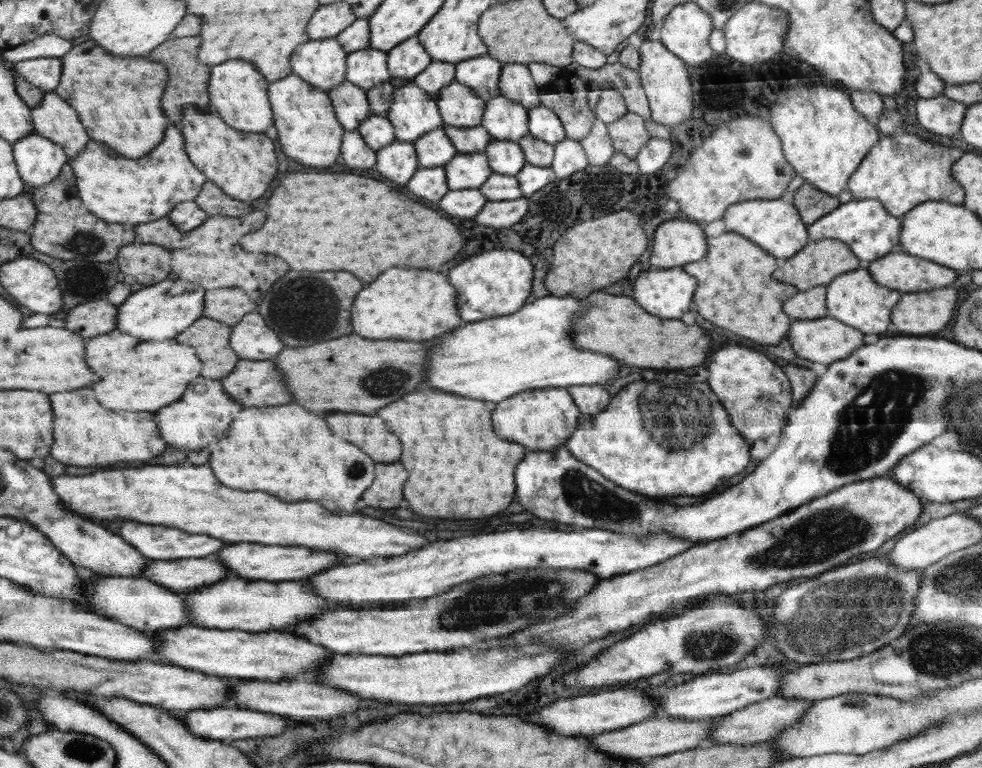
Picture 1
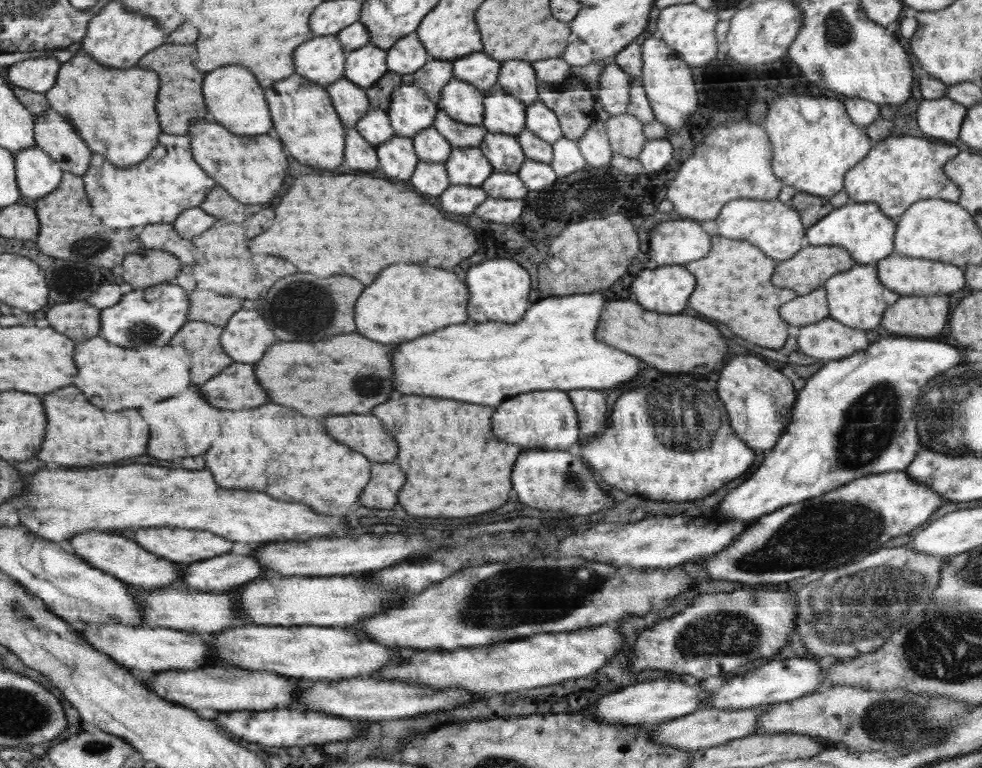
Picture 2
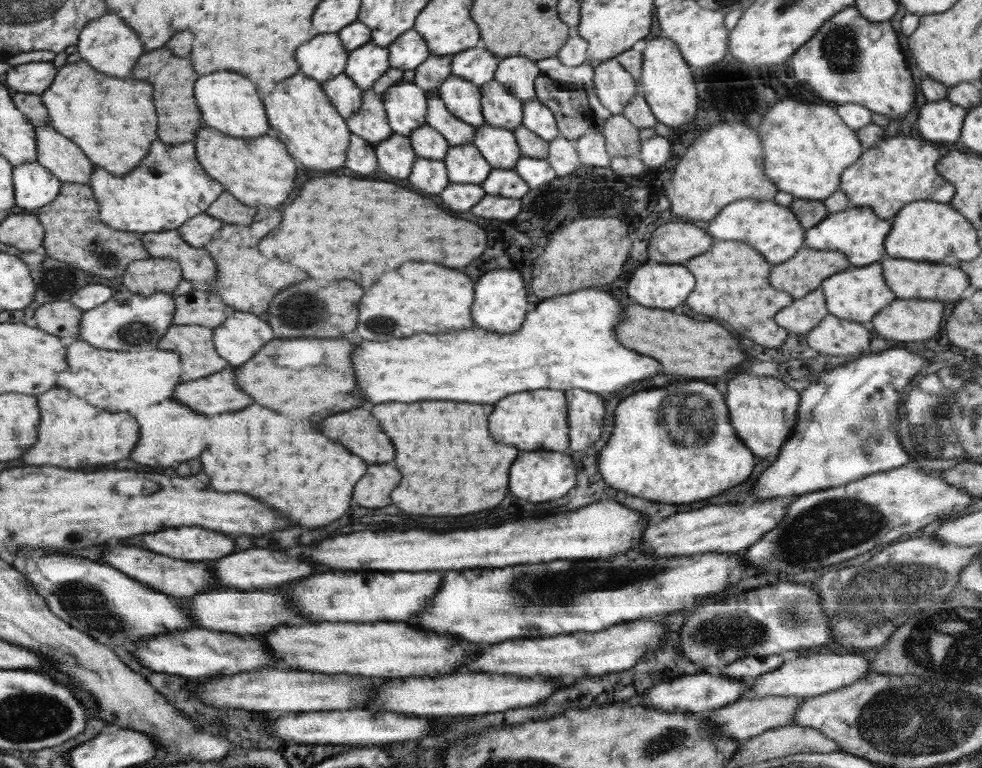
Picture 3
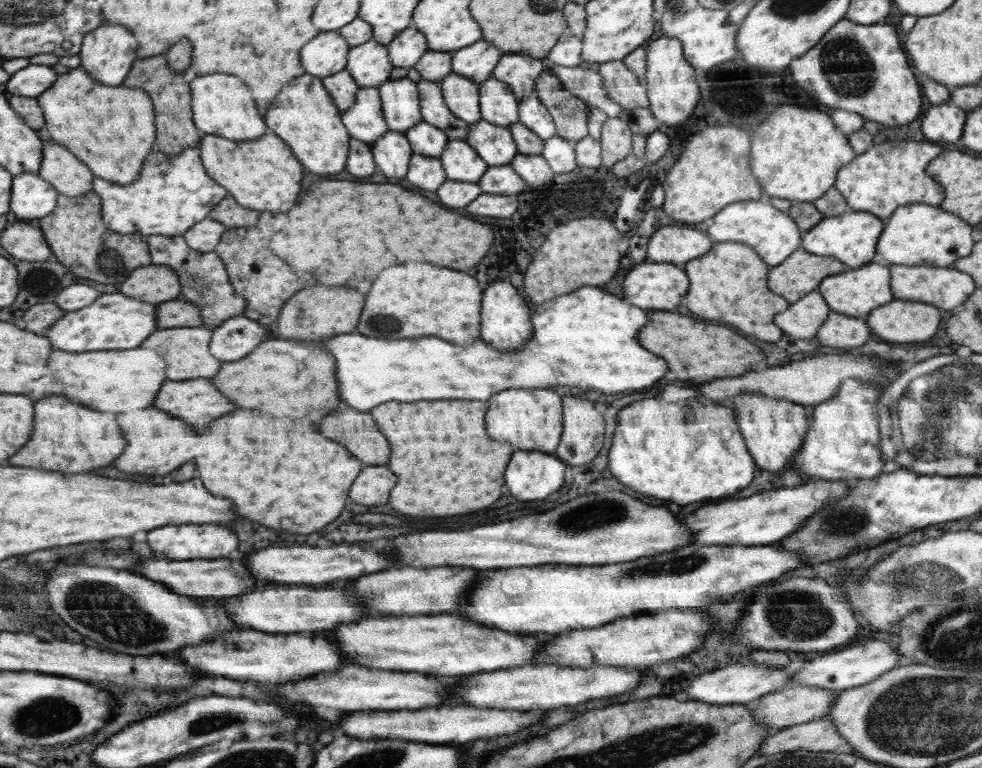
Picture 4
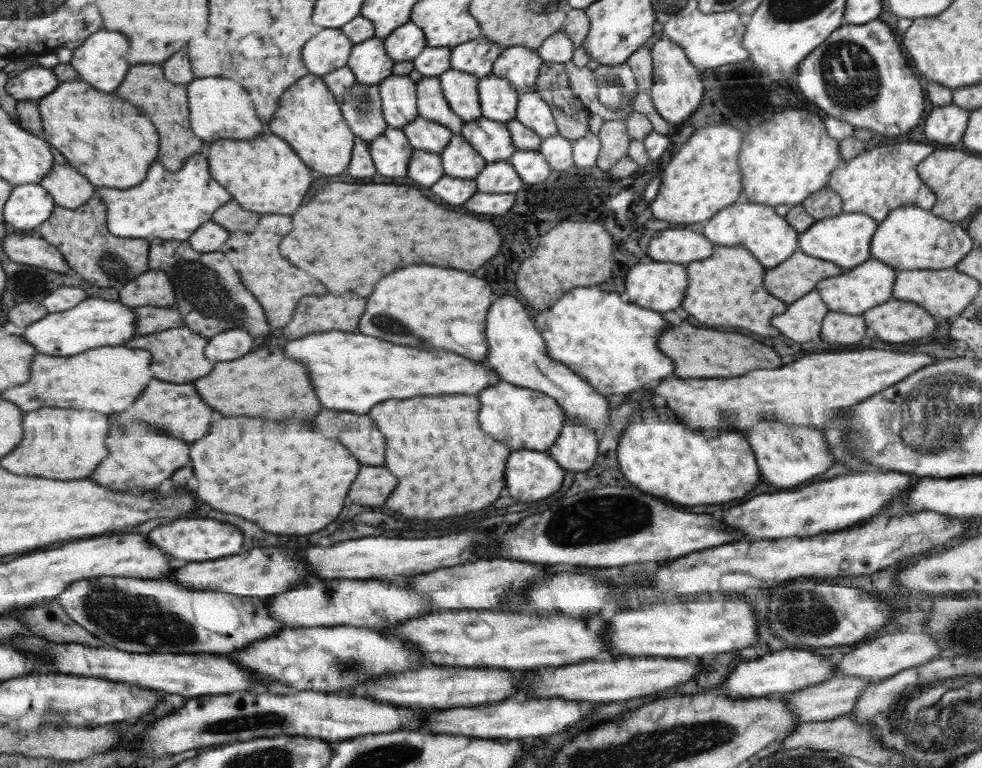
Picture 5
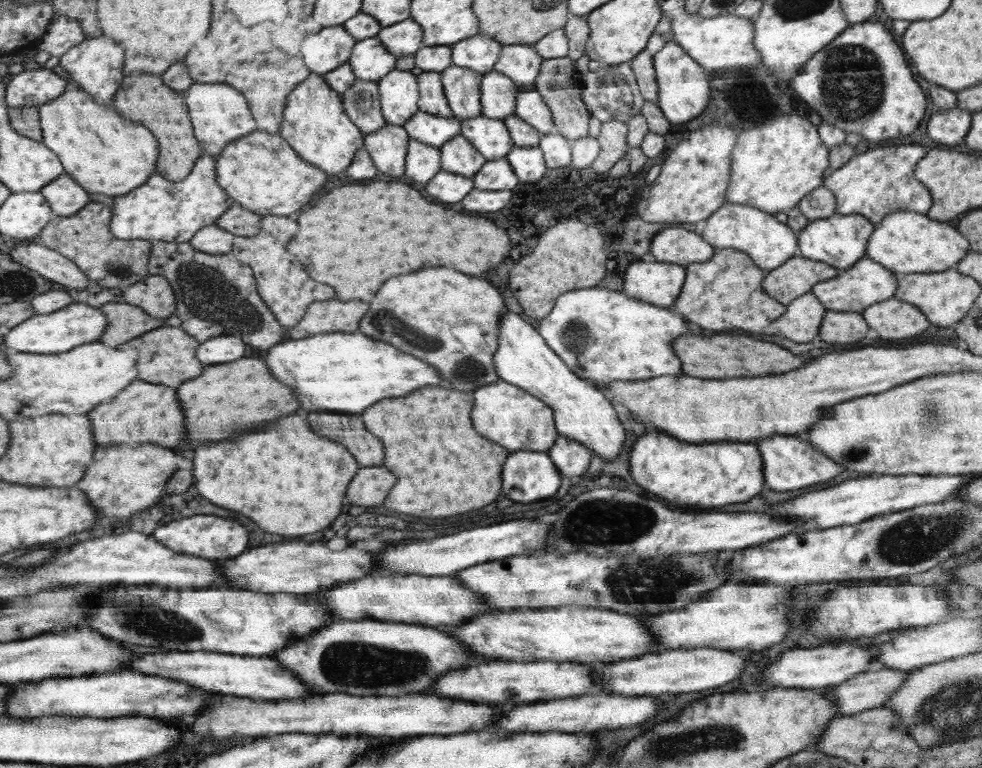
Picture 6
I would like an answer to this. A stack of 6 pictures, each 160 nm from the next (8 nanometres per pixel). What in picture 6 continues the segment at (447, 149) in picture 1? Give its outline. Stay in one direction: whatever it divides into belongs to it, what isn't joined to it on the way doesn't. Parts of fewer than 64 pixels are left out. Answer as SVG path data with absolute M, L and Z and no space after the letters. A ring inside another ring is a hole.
M427 112L413 114L412 120L406 121L404 127L410 134L410 138L438 148L461 134L459 119Z

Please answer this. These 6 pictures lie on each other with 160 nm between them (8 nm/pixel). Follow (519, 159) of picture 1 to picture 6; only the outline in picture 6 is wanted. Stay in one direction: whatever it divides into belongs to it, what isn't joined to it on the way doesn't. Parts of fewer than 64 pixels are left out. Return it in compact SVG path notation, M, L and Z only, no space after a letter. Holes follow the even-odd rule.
M480 115L461 121L462 137L471 143L488 160L508 157L515 144L503 119L493 119Z

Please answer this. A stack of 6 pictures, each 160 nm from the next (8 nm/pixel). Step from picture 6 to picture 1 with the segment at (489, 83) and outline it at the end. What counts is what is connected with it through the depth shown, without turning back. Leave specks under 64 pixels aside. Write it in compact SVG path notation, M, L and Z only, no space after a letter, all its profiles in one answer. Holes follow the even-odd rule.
M500 94L489 100L481 125L494 139L520 140L528 134L529 110Z

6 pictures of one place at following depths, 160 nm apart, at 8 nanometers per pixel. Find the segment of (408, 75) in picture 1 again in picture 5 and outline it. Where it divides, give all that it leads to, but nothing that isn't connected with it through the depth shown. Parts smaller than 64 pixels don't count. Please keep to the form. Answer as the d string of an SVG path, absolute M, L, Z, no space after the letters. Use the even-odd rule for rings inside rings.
M412 21L390 33L384 43L389 56L395 61L413 61L427 46L423 30Z

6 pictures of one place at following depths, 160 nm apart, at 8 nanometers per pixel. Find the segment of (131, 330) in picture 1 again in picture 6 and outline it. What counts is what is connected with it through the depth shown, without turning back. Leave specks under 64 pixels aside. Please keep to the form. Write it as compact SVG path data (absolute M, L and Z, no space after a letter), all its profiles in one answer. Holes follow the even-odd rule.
M74 304L59 310L54 314L34 315L13 328L6 336L4 344L8 348L14 348L15 352L28 352L38 354L58 354L74 350L77 346L95 343L105 332L108 325L104 318L104 311L92 308L86 304Z

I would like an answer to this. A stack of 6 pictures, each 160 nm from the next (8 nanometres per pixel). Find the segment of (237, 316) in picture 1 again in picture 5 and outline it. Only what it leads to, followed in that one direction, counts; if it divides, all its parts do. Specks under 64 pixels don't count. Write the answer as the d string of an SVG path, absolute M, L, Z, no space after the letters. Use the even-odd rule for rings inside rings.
M139 306L133 311L137 317L136 337L184 326L184 315L172 307Z

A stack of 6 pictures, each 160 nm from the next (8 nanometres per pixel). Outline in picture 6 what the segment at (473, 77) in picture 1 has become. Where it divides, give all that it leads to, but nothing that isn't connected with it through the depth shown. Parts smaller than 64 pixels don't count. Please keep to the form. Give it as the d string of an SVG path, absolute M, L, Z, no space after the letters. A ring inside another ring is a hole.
M478 34L451 45L454 65L475 70L480 74L490 73L498 60L503 44L490 36Z

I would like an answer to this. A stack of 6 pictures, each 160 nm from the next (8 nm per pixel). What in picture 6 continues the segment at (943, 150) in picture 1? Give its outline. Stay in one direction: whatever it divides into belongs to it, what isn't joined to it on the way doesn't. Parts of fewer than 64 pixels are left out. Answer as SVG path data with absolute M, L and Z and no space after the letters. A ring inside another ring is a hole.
M920 144L906 146L878 147L861 153L850 162L827 174L821 184L834 193L836 199L836 214L862 214L870 222L878 224L886 216L898 211L913 210L927 214L933 205L928 188L914 180L912 170L920 158L924 158L928 148Z

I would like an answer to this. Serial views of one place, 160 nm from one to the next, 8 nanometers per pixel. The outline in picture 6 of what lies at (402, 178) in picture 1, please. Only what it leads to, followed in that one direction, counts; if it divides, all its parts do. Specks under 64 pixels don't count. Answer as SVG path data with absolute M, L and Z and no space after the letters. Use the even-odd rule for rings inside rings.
M386 124L376 133L366 134L365 147L380 173L402 176L409 140L404 126Z

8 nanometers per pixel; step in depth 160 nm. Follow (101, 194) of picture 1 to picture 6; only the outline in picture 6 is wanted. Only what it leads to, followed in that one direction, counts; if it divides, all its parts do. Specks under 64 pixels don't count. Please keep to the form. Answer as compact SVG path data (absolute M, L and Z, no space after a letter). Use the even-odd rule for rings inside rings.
M208 153L196 162L194 170L185 180L176 183L160 174L154 174L154 178L150 177L150 182L134 190L134 194L128 193L126 198L113 198L113 222L110 224L116 237L151 242L189 242L200 230L214 225L234 204L234 200L217 182L217 158Z

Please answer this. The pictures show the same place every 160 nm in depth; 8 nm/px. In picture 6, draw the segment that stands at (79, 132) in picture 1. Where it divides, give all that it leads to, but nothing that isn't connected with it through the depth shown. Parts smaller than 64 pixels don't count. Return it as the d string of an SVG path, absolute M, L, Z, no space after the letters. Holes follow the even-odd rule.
M66 172L41 191L49 199L56 216L74 216L91 201L85 187Z

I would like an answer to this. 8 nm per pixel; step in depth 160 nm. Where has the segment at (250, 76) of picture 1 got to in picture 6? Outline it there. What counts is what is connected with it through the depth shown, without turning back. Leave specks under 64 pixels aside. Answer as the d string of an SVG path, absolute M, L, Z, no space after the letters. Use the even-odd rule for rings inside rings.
M193 83L185 93L186 106L189 106L196 137L210 156L218 156L226 149L227 145L248 136L257 129L254 118L248 110L246 98L232 86Z

